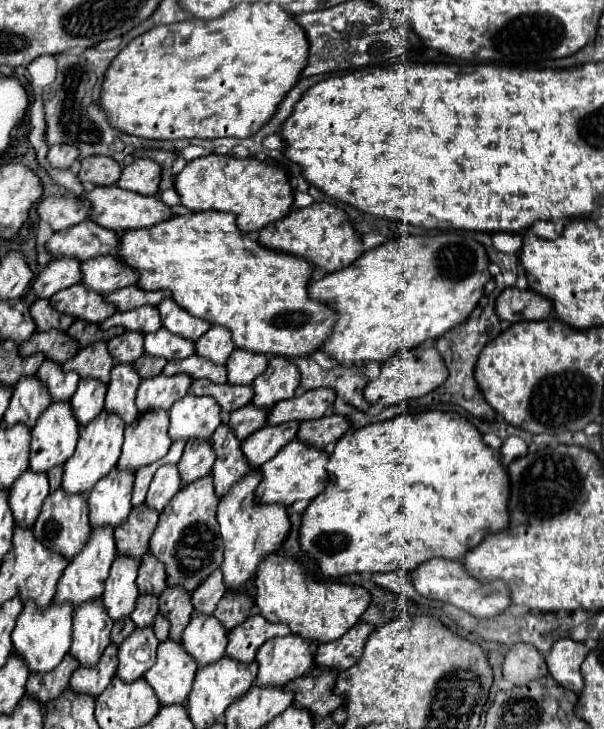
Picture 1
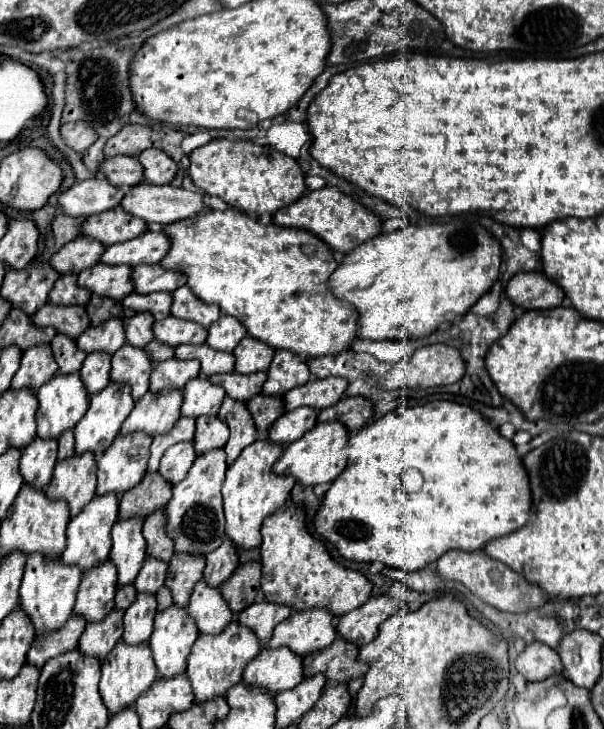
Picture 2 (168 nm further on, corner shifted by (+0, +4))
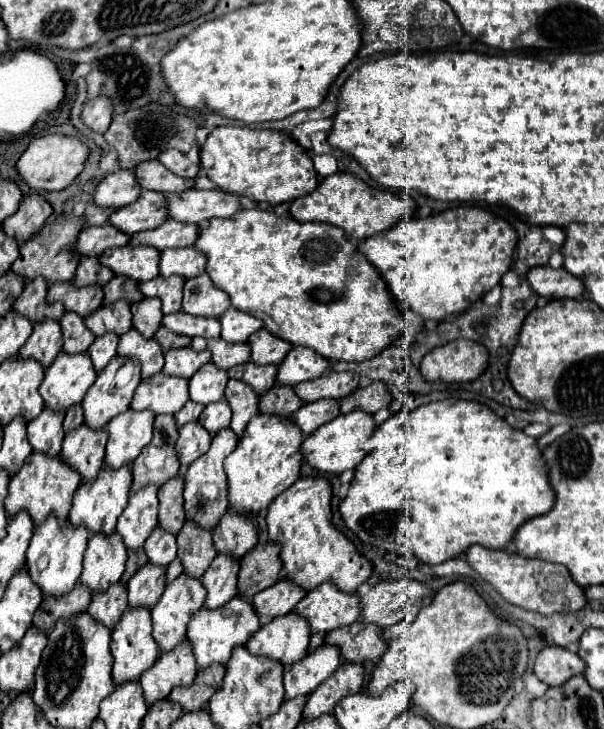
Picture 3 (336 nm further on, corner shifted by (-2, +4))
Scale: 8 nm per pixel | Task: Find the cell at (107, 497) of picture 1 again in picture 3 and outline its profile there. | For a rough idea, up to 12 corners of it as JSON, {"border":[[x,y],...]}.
{"border":[[124,411],[106,427],[106,465],[132,463],[152,439],[152,411]]}

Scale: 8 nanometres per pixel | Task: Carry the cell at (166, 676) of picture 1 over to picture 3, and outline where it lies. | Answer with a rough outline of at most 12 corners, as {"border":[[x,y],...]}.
{"border":[[186,573],[152,607],[154,639],[170,651],[186,639],[206,591]]}

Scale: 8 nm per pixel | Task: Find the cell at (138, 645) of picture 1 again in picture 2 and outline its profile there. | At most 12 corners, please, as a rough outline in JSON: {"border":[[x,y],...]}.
{"border":[[136,595],[124,615],[124,643],[148,643],[154,595]]}

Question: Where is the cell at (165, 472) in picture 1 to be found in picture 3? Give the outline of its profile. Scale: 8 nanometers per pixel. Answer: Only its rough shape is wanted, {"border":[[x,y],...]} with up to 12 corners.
{"border":[[198,421],[182,425],[176,441],[188,467],[210,447],[212,435]]}

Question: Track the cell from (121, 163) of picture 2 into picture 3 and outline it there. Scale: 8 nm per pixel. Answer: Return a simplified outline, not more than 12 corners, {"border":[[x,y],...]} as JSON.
{"border":[[144,161],[134,173],[144,189],[180,193],[194,179],[168,171],[160,161]]}

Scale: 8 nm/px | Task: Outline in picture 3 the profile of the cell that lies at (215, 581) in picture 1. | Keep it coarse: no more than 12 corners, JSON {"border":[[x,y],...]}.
{"border":[[228,509],[214,531],[216,551],[242,557],[258,543],[254,517]]}

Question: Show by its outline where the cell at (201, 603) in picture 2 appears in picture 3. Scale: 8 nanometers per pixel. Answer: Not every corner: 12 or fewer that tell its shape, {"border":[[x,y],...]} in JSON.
{"border":[[220,553],[202,575],[210,609],[236,591],[240,561]]}

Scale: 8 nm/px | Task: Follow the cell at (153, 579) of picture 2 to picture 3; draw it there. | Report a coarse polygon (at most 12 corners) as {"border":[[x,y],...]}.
{"border":[[156,525],[144,543],[150,563],[168,567],[176,557],[176,535]]}

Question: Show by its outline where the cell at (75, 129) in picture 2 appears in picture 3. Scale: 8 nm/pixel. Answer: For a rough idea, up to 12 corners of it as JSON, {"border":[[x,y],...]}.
{"border":[[98,95],[84,105],[82,119],[104,133],[112,121],[112,99]]}

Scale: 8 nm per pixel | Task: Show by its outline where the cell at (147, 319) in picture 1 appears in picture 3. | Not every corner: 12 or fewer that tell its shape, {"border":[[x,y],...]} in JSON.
{"border":[[180,277],[140,283],[144,297],[160,297],[164,315],[182,309]]}

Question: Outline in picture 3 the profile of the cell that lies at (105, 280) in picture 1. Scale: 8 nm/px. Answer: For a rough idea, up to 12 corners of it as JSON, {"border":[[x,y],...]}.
{"border":[[168,219],[132,235],[132,245],[192,247],[198,225]]}

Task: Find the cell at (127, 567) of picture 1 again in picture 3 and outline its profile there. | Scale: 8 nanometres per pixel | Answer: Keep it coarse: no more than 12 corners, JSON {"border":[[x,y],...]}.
{"border":[[158,487],[130,493],[116,531],[142,547],[158,525]]}

